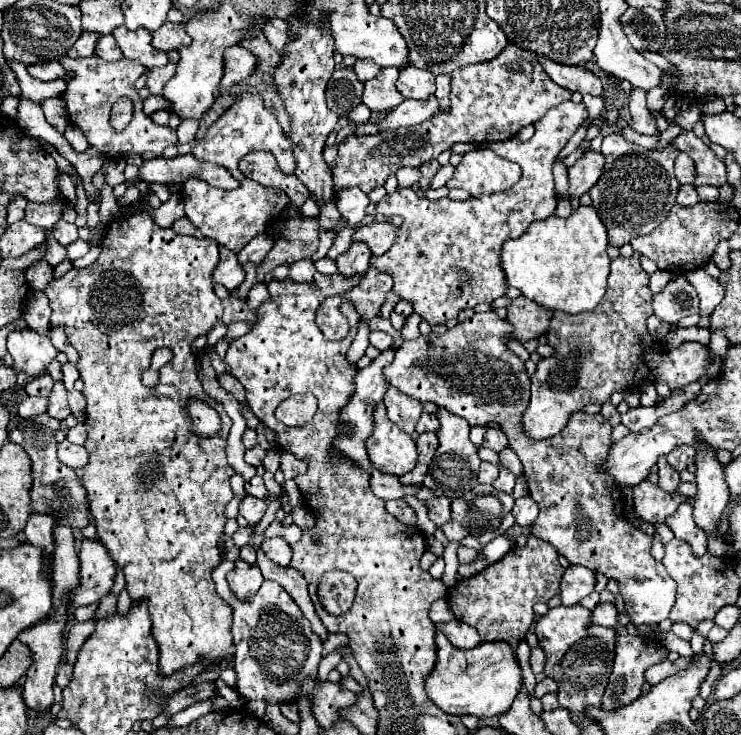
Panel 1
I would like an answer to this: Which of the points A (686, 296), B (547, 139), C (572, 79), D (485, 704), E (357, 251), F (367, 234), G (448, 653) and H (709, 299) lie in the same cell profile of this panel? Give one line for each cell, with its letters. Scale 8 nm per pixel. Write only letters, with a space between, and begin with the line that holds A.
A
B
C
D G
E
F
H

